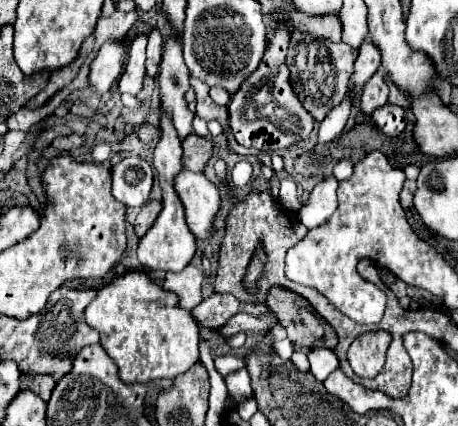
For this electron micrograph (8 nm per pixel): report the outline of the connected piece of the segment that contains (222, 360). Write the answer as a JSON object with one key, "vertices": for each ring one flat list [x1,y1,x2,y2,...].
{"vertices":[[227,353,227,355,217,355,213,361,215,361,215,369,219,371,221,377,227,377,229,373,235,373,235,371,247,367,245,357,235,357,235,355,231,355,231,353]]}

